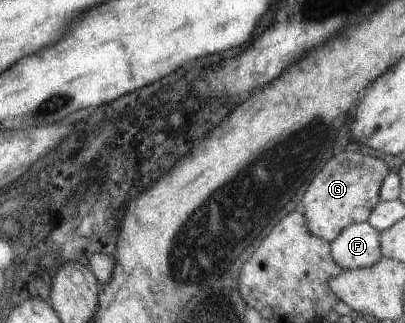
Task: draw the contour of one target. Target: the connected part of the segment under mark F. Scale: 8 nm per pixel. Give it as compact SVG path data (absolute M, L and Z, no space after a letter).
M366 220L346 226L330 242L331 258L343 269L360 269L381 258L381 234Z

